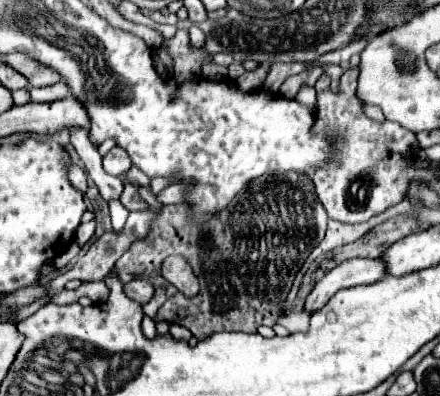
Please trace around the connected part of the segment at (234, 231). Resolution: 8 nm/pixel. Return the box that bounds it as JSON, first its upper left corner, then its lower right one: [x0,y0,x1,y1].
[116,174,328,340]

